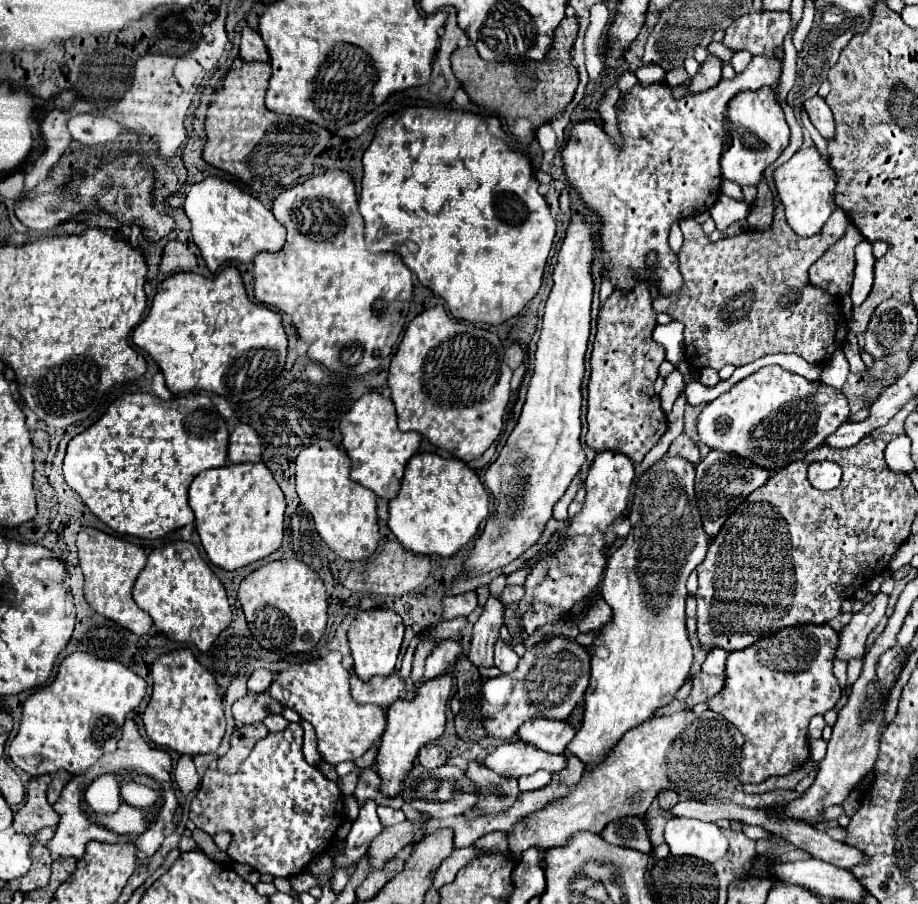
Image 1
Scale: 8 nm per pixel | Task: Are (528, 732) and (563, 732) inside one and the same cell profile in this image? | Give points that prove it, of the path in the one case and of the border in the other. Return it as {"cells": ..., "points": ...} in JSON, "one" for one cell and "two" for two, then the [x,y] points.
{"cells":"one","points":[[549,743]]}

